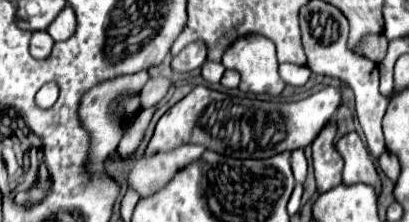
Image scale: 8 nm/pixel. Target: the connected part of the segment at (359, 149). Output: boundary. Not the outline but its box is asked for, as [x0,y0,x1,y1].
[335,133,381,193]

